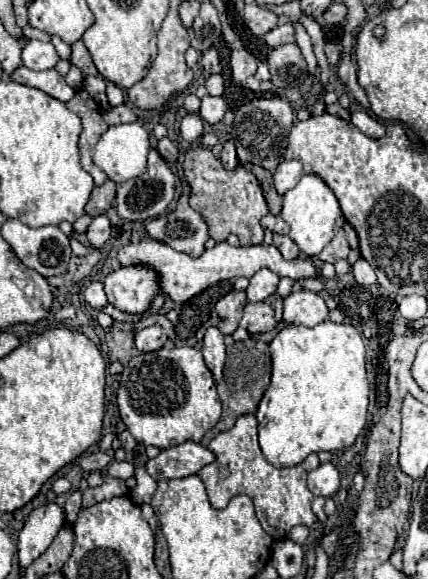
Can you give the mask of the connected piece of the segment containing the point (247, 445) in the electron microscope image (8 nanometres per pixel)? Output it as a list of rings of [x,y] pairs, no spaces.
[[[254,415],[238,417],[236,425],[228,431],[222,431],[220,435],[216,435],[210,441],[208,449],[216,455],[216,461],[202,467],[198,471],[198,475],[206,485],[212,507],[224,509],[232,497],[242,495],[242,493],[248,495],[254,501],[256,515],[260,519],[262,529],[276,541],[286,539],[294,525],[310,527],[316,523],[316,515],[310,509],[314,495],[306,487],[306,477],[310,471],[310,465],[312,465],[312,469],[316,469],[320,465],[316,453],[308,455],[296,467],[276,469],[276,467],[268,465],[268,461],[264,459],[260,445],[258,445],[258,422]]]

